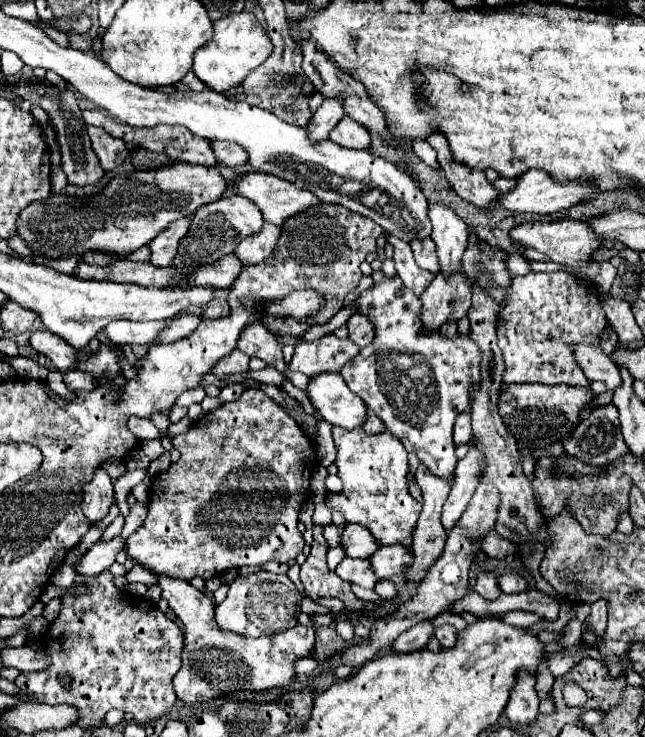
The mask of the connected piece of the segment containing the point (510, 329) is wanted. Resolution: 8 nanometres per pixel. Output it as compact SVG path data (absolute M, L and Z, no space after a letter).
M566 271L528 273L524 277L514 277L510 301L508 307L500 311L498 325L498 345L506 361L504 383L564 383L590 387L596 394L607 392L604 382L588 382L572 355L574 343L598 345L604 327L606 317L594 283L580 283L578 277L568 275Z

